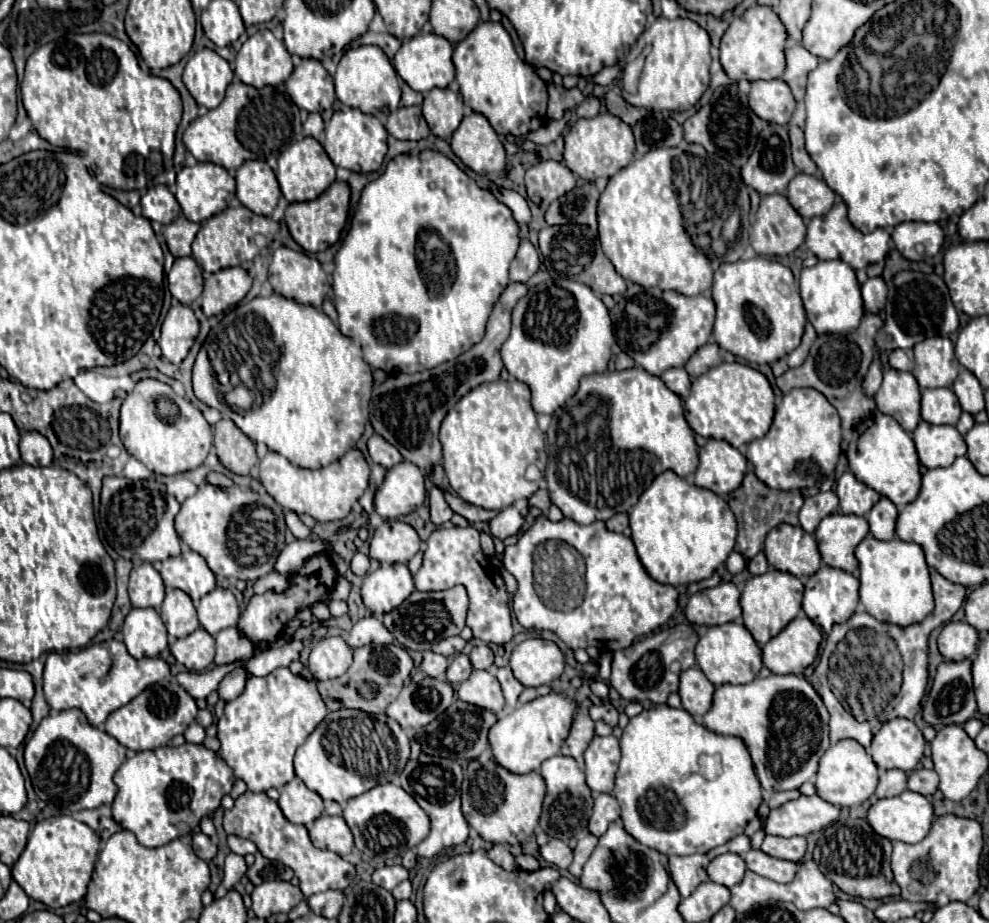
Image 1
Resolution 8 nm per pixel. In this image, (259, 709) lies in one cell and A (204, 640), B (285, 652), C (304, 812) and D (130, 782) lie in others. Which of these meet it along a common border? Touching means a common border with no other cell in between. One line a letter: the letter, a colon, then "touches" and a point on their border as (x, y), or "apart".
A: apart
B: touches (269, 673)
C: touches (288, 782)
D: touches (227, 764)

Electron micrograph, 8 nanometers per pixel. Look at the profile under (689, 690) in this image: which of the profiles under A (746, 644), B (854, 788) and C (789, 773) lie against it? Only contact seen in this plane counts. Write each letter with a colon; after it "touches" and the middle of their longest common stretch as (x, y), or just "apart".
A: touches (705, 676)
B: apart
C: touches (711, 702)

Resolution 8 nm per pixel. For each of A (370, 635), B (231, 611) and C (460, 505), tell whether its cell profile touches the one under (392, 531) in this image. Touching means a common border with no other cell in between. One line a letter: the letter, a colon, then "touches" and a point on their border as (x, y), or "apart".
A: apart
B: apart
C: apart

